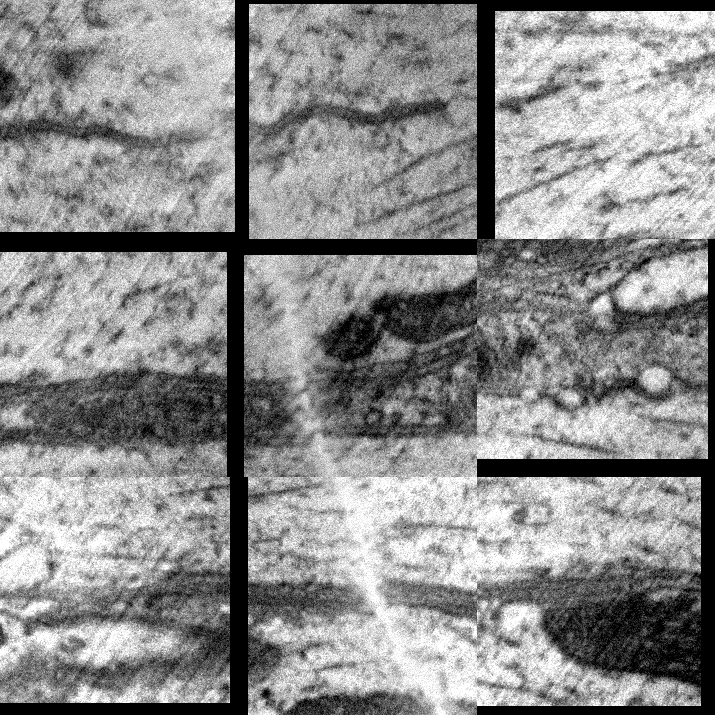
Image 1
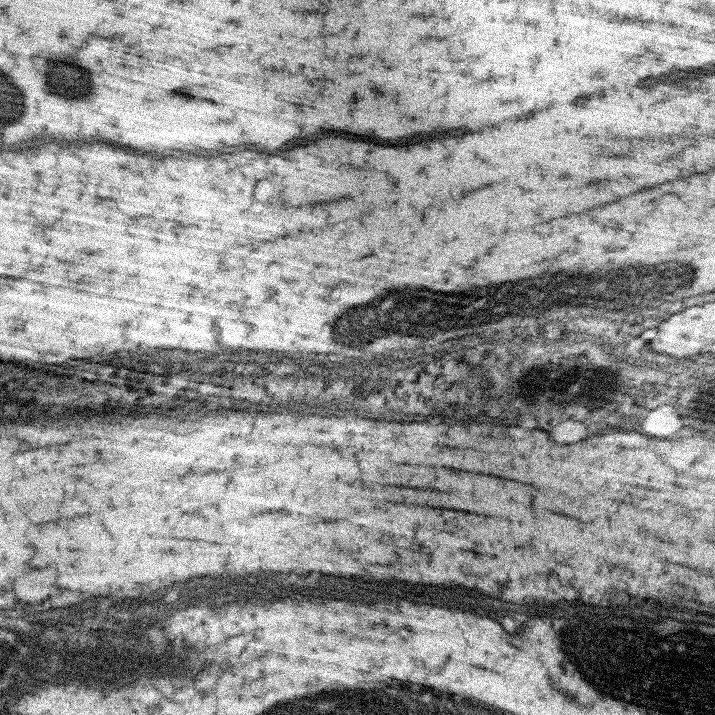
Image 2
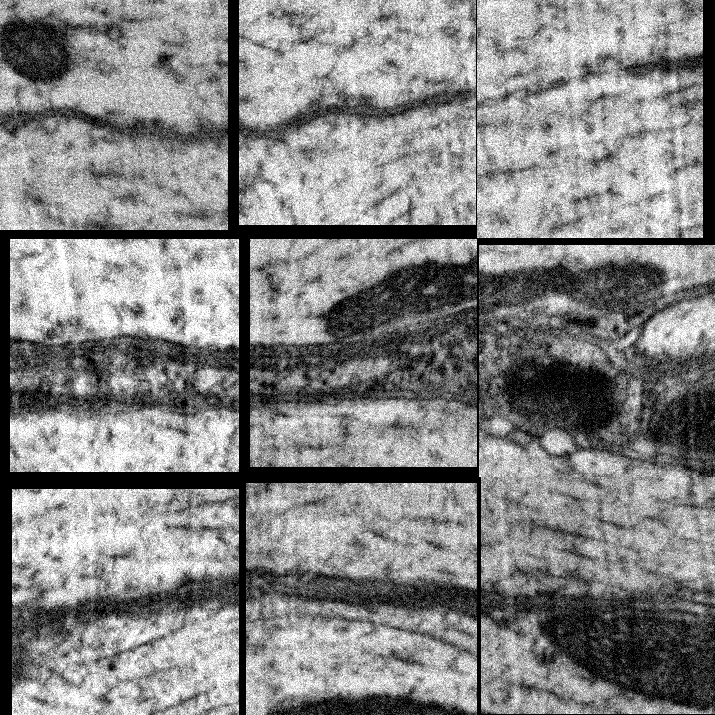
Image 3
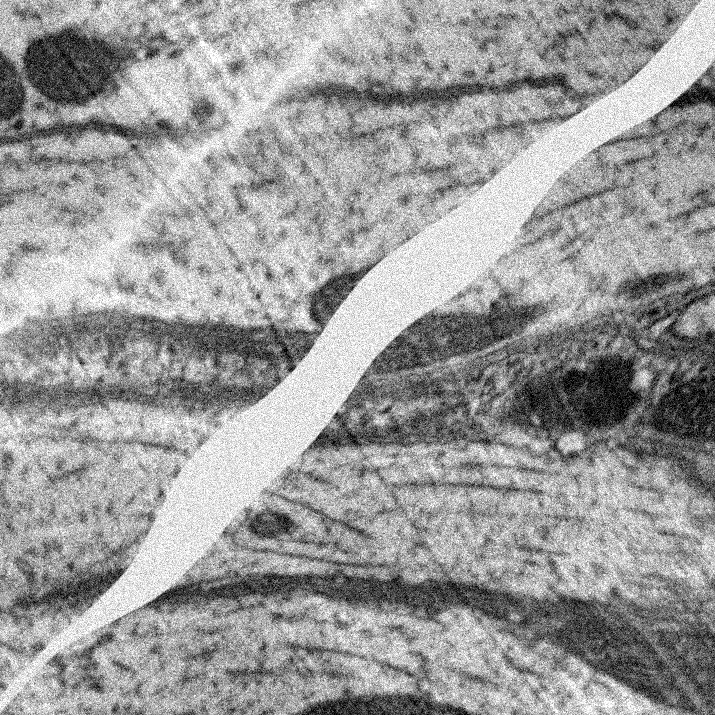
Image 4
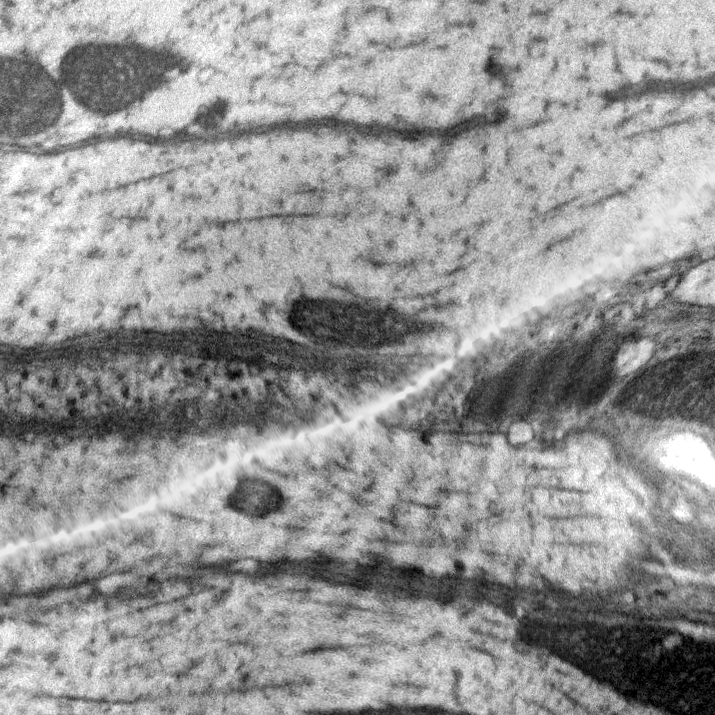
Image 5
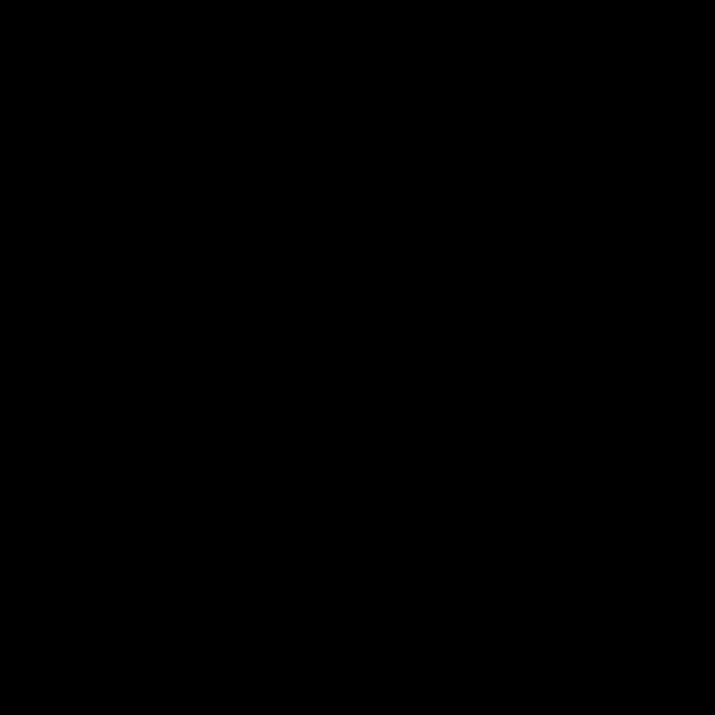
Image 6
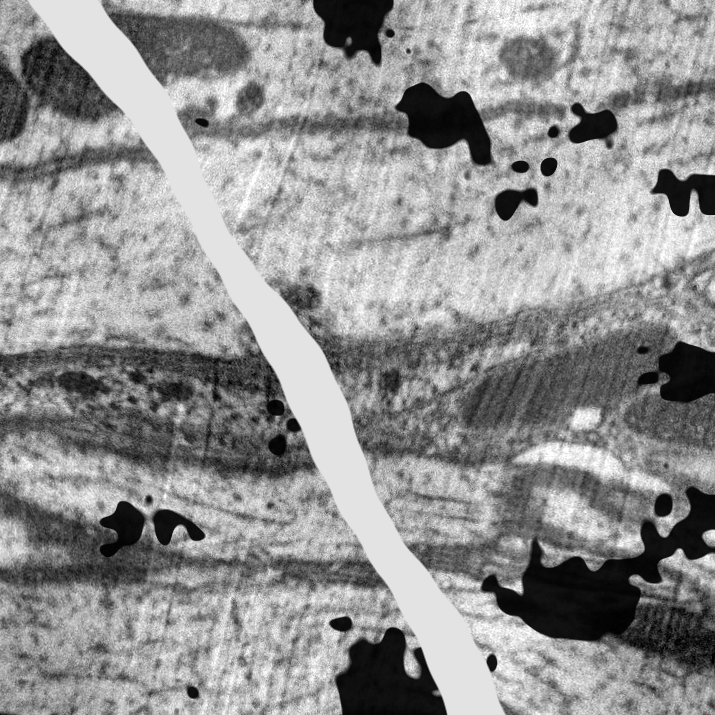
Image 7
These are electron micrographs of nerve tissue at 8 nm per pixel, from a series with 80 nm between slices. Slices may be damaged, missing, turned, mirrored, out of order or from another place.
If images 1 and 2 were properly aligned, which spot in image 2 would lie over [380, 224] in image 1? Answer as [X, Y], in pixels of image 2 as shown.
[394, 237]

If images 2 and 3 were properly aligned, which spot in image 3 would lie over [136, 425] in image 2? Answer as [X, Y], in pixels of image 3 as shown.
[149, 412]

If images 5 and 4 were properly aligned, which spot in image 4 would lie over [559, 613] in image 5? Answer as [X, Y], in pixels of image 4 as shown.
[569, 614]

